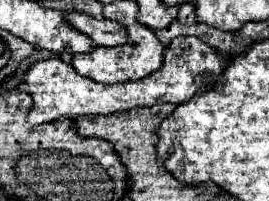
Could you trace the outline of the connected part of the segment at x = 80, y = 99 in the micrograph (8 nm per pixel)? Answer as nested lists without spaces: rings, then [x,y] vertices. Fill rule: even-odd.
[[[177,37],[165,51],[163,65],[157,73],[151,73],[149,77],[143,77],[141,81],[127,81],[121,85],[101,85],[95,81],[89,81],[87,77],[81,77],[75,73],[73,65],[63,63],[59,57],[39,61],[35,63],[27,75],[25,75],[25,89],[33,97],[33,109],[29,113],[31,125],[43,125],[57,121],[61,117],[83,117],[83,115],[113,115],[119,111],[129,111],[135,107],[151,107],[157,103],[185,103],[189,101],[201,85],[195,83],[195,77],[201,73],[211,75],[211,83],[221,83],[221,73],[227,67],[227,57],[203,43],[197,37]]]

